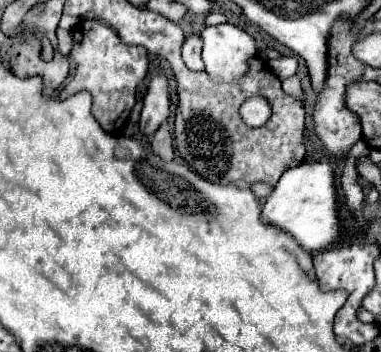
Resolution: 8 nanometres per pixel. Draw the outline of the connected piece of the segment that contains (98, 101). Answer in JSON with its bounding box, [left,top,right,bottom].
[60,21,148,133]

